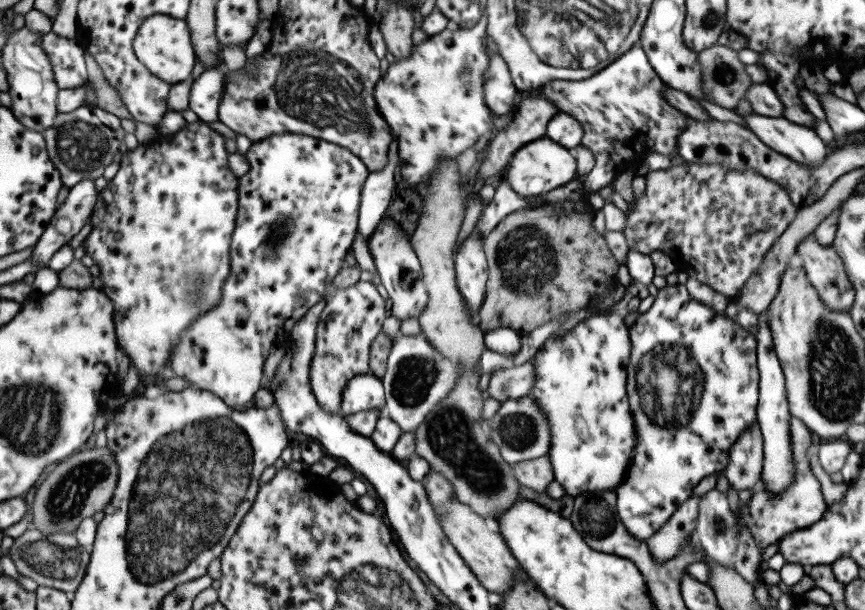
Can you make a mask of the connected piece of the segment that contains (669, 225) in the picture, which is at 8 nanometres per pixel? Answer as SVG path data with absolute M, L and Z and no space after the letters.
M675 161L674 166L670 169L649 171L646 175L646 187L644 193L640 197L634 196L634 205L628 204L629 212L628 219L625 222L625 228L623 233L626 236L628 242L628 248L630 251L638 251L642 254L649 255L655 250L664 251L672 260L674 260L677 266L676 271L686 272L690 278L696 278L698 282L710 286L714 290L721 292L726 297L734 296L750 278L756 270L759 269L764 255L770 251L770 248L776 243L776 240L786 232L790 223L795 219L799 210L796 209L796 205L792 203L792 199L784 190L784 187L780 187L778 183L772 180L764 179L764 176L756 173L756 170L728 170L722 165L706 165L706 164L686 164L683 161Z

